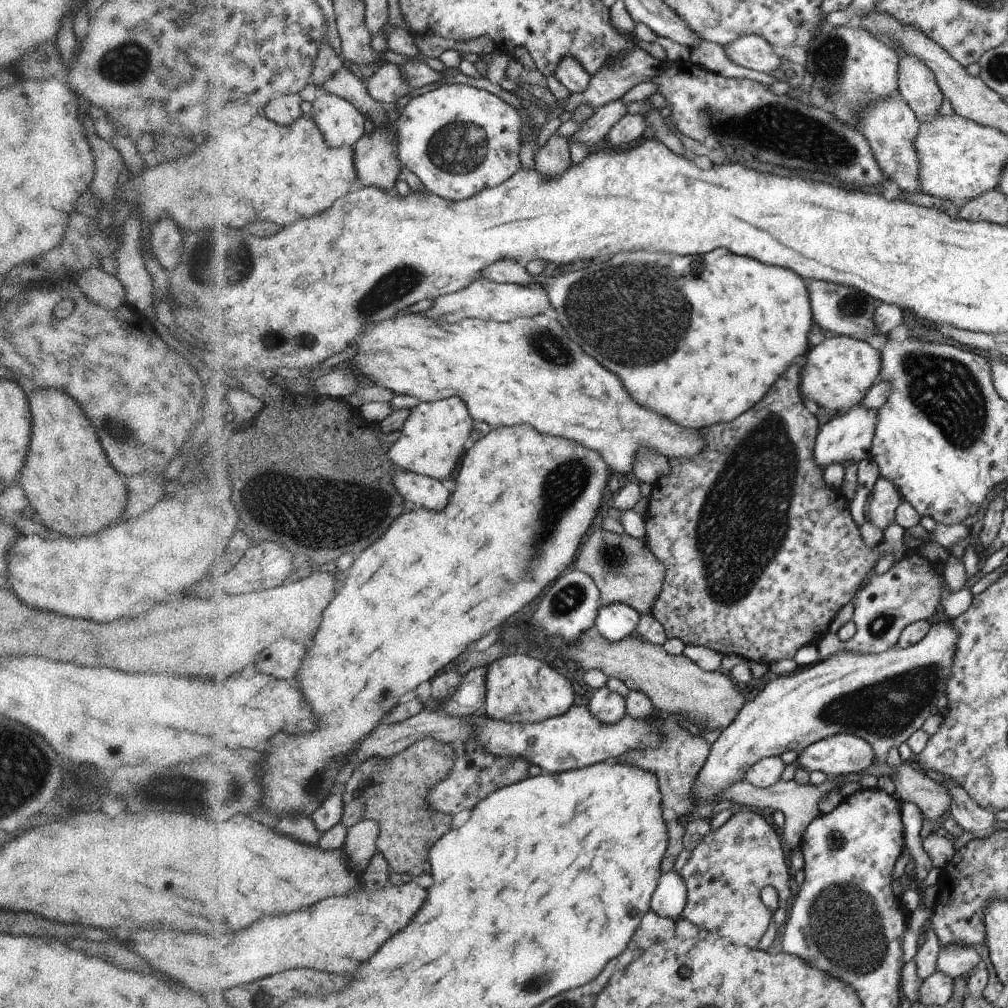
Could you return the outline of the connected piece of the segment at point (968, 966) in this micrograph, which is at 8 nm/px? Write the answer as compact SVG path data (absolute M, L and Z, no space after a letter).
M966 944L942 946L936 960L936 971L944 972L954 979L960 976L967 977L982 962L988 963L988 960L978 954L972 946L966 946Z

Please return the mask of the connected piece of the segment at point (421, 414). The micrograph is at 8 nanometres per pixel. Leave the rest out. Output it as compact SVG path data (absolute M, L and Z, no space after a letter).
M460 396L420 403L412 409L410 418L402 428L401 437L389 450L389 458L399 470L448 480L460 468L464 442L472 432L472 417Z

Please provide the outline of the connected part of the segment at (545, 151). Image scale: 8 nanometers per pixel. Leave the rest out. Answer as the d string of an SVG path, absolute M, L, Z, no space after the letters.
M555 132L544 145L537 150L534 156L534 168L542 178L554 178L566 172L572 159L570 158L570 136L559 136Z

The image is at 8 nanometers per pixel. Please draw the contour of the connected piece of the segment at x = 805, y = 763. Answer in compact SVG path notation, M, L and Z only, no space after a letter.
M848 733L833 734L799 753L798 767L809 773L820 770L829 778L867 770L877 758L877 751L866 738Z

